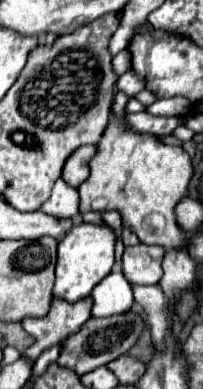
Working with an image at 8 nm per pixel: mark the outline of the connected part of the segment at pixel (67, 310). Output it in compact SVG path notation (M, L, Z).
M90 297L78 303L66 303L62 299L54 299L46 317L22 319L22 327L26 329L26 333L30 333L36 339L36 343L30 349L26 349L24 353L26 359L35 361L44 349L80 331L80 327L90 319L90 307L92 307Z

